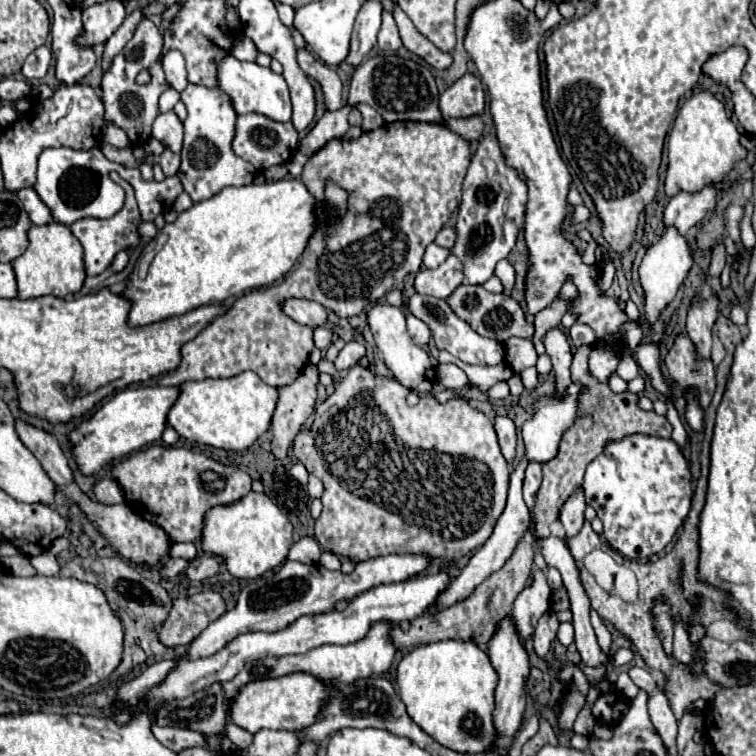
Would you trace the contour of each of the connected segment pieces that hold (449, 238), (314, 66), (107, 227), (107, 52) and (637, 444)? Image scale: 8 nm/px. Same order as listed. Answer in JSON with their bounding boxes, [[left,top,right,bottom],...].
[[434,228,456,248],[298,50,342,110],[70,172,142,276],[102,10,140,72],[584,436,692,560]]

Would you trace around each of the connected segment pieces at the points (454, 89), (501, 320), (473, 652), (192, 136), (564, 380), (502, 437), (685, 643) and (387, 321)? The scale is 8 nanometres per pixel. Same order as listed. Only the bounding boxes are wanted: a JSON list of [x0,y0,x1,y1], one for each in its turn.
[[440,74,484,120],[448,284,534,342],[395,640,498,754],[180,84,256,202],[544,328,572,396],[494,416,516,464],[673,616,692,665],[368,304,436,394]]

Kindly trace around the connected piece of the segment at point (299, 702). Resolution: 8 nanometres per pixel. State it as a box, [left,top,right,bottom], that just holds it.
[228,674,334,734]

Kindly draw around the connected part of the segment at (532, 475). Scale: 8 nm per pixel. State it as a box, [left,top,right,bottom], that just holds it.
[522,464,542,508]

